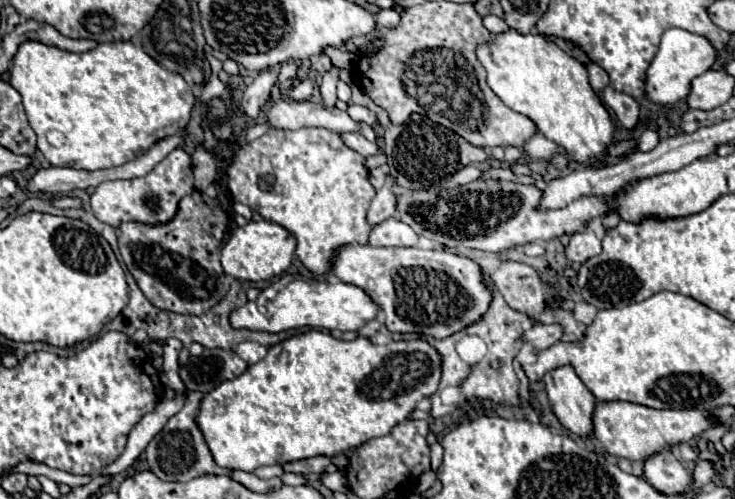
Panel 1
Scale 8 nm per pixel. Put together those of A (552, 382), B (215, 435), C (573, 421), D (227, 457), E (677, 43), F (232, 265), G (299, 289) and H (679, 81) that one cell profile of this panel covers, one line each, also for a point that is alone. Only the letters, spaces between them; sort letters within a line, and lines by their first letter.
A C
B D
E H
F
G

